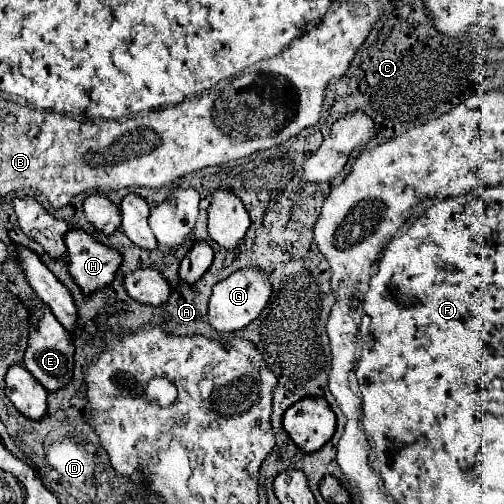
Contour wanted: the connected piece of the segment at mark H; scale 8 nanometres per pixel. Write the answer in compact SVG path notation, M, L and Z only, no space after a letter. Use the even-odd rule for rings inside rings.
M71 230L65 236L69 272L83 292L105 288L113 282L117 268L121 266L121 252L107 248L85 230Z

